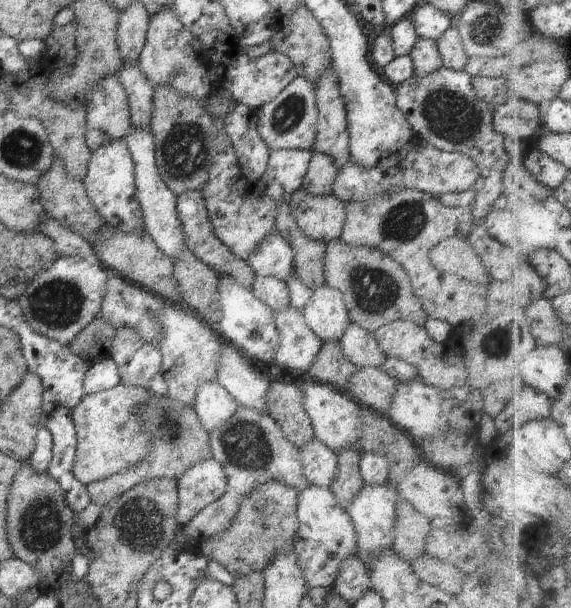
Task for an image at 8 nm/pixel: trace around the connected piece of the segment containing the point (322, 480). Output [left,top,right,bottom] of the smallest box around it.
[299,438,338,488]

